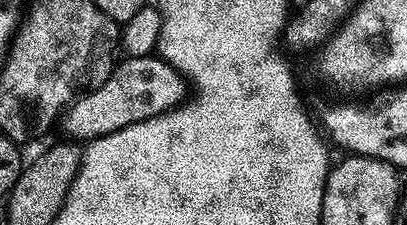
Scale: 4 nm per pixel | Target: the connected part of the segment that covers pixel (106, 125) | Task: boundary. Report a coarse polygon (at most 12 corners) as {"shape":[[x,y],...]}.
{"shape":[[160,55],[130,56],[63,116],[88,142],[172,112],[186,78]]}

